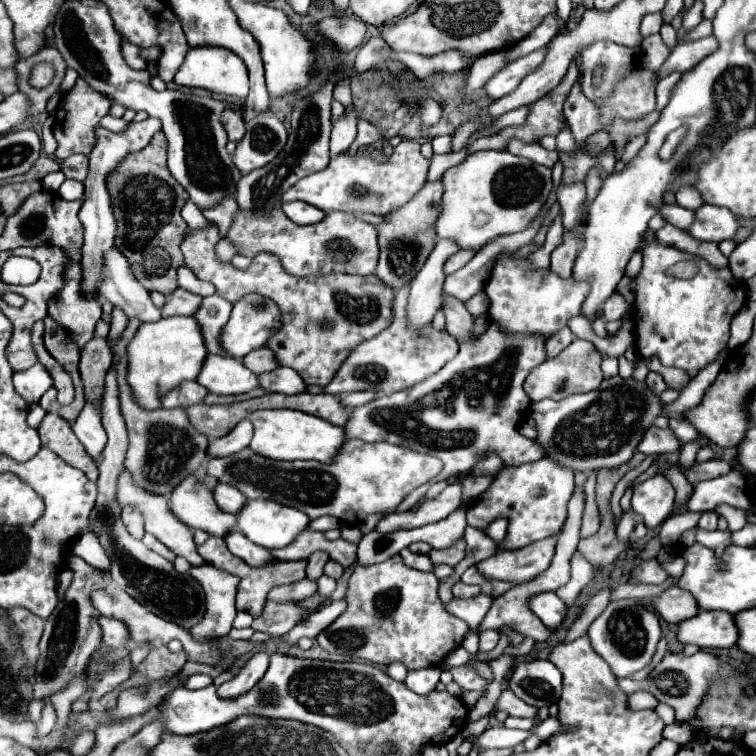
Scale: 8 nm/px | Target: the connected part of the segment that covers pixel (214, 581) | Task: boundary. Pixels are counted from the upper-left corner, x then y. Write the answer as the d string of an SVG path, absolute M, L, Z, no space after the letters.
M210 564L192 568L192 576L202 584L206 592L206 614L202 622L190 628L192 636L198 640L216 640L216 636L228 636L236 618L234 596L238 578Z

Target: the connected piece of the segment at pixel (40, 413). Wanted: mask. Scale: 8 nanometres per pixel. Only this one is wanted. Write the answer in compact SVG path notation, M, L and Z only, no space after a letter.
M32 404L32 406L30 406L30 412L28 412L28 424L30 424L32 428L38 428L44 416L46 416L46 410L44 410L42 406L38 406L38 404Z

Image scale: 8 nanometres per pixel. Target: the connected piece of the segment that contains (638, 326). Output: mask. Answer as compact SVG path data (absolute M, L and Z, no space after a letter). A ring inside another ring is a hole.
M654 230L642 236L644 264L636 276L634 302L634 334L636 348L642 358L658 358L664 366L676 366L696 376L702 368L716 360L730 338L730 320L740 312L748 298L746 284L736 280L730 268L716 268L704 258L696 258L674 246L662 244ZM680 260L696 260L700 272L692 280L678 280L668 274L668 268Z

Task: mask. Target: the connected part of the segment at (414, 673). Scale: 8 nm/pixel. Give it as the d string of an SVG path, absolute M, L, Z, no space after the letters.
M418 668L408 670L404 684L416 694L428 694L436 688L438 680L440 680L440 668Z

